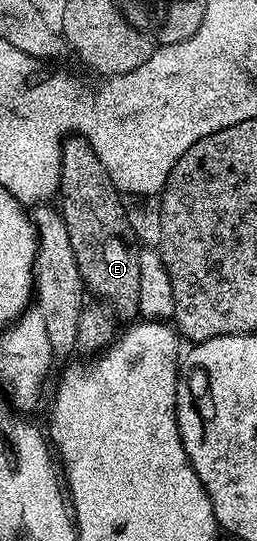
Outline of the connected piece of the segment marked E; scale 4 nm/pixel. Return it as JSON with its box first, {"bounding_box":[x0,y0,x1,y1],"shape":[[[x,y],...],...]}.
{"bounding_box":[56,134,140,320],"shape":[[[79,134],[69,136],[62,144],[62,168],[56,199],[62,202],[60,212],[67,225],[85,290],[95,300],[108,304],[119,320],[137,320],[140,297],[138,235],[126,216],[123,192],[116,189],[108,169],[100,165],[96,149],[92,149],[92,145],[88,145],[88,141]]]}

